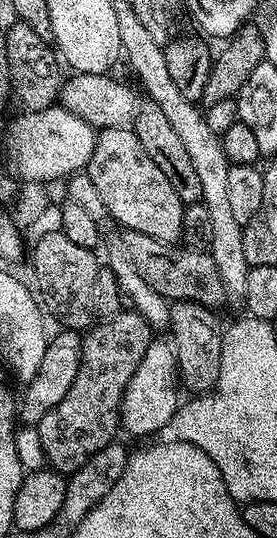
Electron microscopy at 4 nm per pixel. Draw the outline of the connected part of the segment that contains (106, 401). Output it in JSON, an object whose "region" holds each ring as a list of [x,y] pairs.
{"region":[[[135,312],[115,314],[85,331],[82,339],[80,372],[68,396],[36,423],[45,461],[54,470],[69,476],[79,470],[100,448],[109,446],[120,434],[124,392],[144,360],[152,341],[152,329],[144,316]]]}

